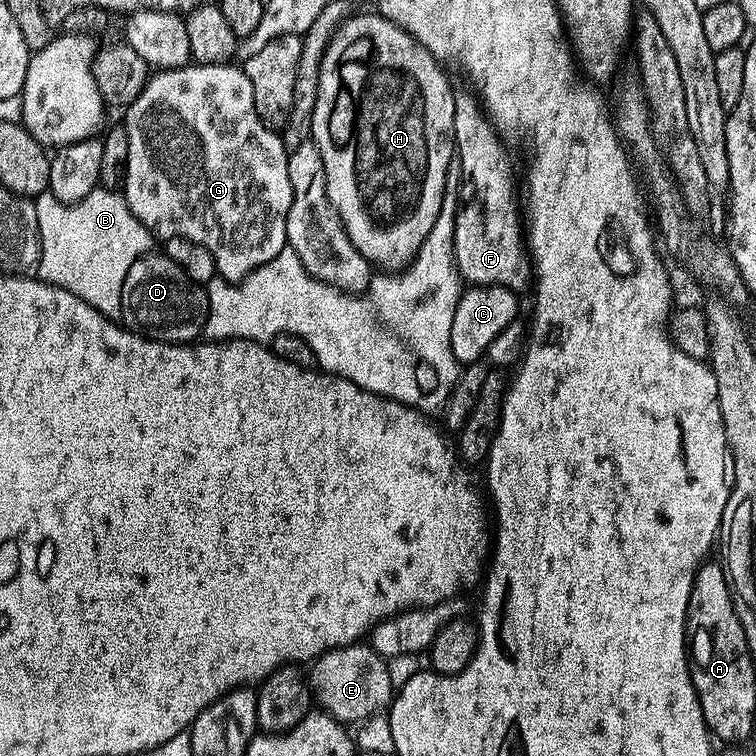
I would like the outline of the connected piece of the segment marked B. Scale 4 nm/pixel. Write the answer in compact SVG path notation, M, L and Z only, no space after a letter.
M103 186L96 187L76 204L63 204L53 192L49 191L35 197L34 203L40 231L39 279L56 288L70 290L70 294L82 298L82 302L94 306L94 310L98 310L103 316L119 317L122 286L126 282L126 274L130 274L130 266L134 266L134 262L138 262L140 256L149 255L153 251L154 233L132 213L119 191Z

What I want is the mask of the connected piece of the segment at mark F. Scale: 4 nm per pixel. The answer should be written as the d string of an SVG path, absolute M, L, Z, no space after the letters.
M457 91L452 97L458 168L460 164L460 205L454 226L456 268L461 281L469 285L500 284L511 292L523 294L533 283L534 269L522 235L522 208L517 197L516 200L512 197L512 187L516 184L512 160L479 99L469 92Z

